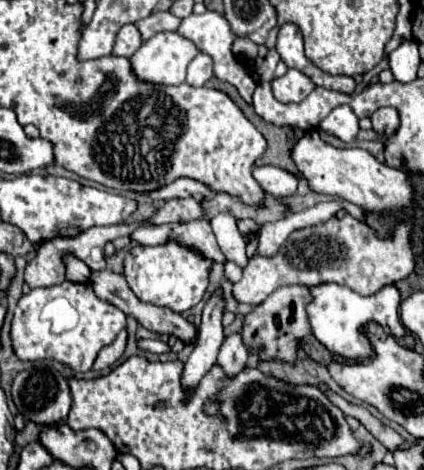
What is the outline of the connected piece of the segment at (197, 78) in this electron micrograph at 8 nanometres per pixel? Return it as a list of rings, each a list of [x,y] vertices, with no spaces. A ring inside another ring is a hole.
[[[198,54],[188,64],[186,84],[190,84],[190,86],[204,86],[210,78],[212,78],[212,60],[206,54]]]

